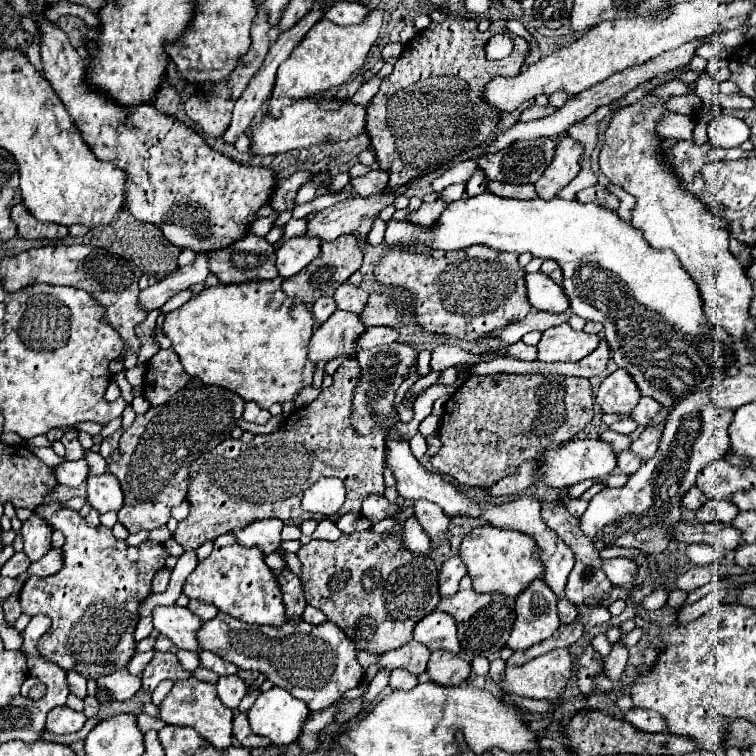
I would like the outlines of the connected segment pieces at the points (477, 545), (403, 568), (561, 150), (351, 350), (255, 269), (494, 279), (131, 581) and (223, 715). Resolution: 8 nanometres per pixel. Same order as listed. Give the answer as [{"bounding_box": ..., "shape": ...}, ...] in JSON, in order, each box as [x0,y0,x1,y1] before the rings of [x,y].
[{"bounding_box":[460,523,544,597],"shape":[[[488,523],[472,529],[464,537],[460,545],[460,559],[466,563],[472,587],[478,593],[502,593],[516,597],[536,577],[544,575],[544,567],[538,559],[538,547],[530,535],[520,531],[500,531],[496,527],[488,527]]]},{"bounding_box":[296,527,440,653],"shape":[[[396,527],[388,535],[376,531],[360,531],[352,535],[340,535],[336,541],[312,539],[296,551],[302,563],[302,587],[306,603],[320,609],[328,621],[336,623],[356,645],[358,651],[388,653],[404,647],[412,639],[416,623],[432,613],[440,601],[438,569],[430,557],[416,555],[402,545],[402,531]]]},{"bounding_box":[534,135,584,199],"shape":[[[570,135],[558,137],[556,155],[544,175],[534,183],[538,195],[542,199],[554,197],[560,189],[564,189],[580,171],[584,159],[584,145],[574,141]]]},{"bounding_box":[308,311,366,363],"shape":[[[336,311],[314,331],[308,347],[308,359],[312,363],[330,361],[336,357],[352,359],[358,353],[356,339],[360,339],[364,331],[366,327],[360,323],[360,317],[356,313]]]},{"bounding_box":[208,235,278,285],"shape":[[[246,235],[238,243],[232,243],[232,247],[210,253],[208,267],[226,285],[274,279],[278,277],[276,247],[262,237]]]},{"bounding_box":[374,245,528,341],"shape":[[[472,245],[464,251],[448,251],[442,259],[408,251],[408,247],[392,247],[376,265],[374,277],[382,287],[412,293],[412,315],[424,331],[446,331],[456,339],[478,341],[494,329],[502,329],[528,315],[526,271],[518,263],[518,255],[492,251],[484,245]]]},{"bounding_box":[20,503,168,679],"shape":[[[50,503],[50,505],[40,505],[36,513],[50,523],[54,529],[60,529],[66,535],[64,543],[64,567],[52,575],[52,577],[30,577],[22,591],[20,591],[20,603],[22,603],[22,613],[26,615],[38,615],[44,613],[52,617],[52,633],[44,633],[44,637],[38,643],[38,651],[44,659],[50,663],[60,665],[64,671],[76,671],[86,679],[98,679],[104,677],[120,667],[126,667],[128,661],[136,653],[136,641],[134,641],[134,629],[140,619],[138,609],[140,603],[150,595],[152,591],[152,577],[156,571],[164,567],[164,561],[168,557],[168,551],[164,545],[156,541],[144,541],[138,547],[128,547],[124,541],[116,539],[112,535],[112,529],[98,525],[90,527],[84,517],[80,517],[78,511],[64,509],[60,503]]]},{"bounding_box":[158,677,234,749],"shape":[[[190,677],[186,681],[174,681],[172,691],[158,705],[158,719],[162,719],[168,725],[194,727],[212,747],[218,747],[218,749],[230,747],[234,743],[234,737],[232,737],[232,711],[222,705],[214,685],[198,681],[196,677]]]}]

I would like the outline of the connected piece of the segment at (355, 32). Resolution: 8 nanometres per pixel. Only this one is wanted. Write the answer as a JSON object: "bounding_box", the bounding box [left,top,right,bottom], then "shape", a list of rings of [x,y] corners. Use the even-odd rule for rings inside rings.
{"bounding_box":[268,11,382,117],"shape":[[[372,11],[368,19],[360,25],[346,25],[340,27],[328,19],[318,21],[306,37],[298,43],[298,47],[292,51],[292,55],[282,63],[276,75],[276,85],[272,91],[272,97],[268,101],[268,113],[278,117],[280,109],[290,105],[290,101],[300,99],[300,97],[310,97],[320,91],[338,87],[346,83],[346,79],[364,65],[364,59],[374,45],[378,31],[382,27],[382,11]]]}

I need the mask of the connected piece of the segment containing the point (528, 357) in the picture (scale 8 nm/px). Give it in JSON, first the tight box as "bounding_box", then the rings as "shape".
{"bounding_box":[486,341,536,361],"shape":[[[522,341],[514,343],[514,345],[506,345],[506,347],[494,347],[494,349],[488,349],[486,353],[496,353],[496,355],[502,355],[502,357],[512,357],[512,359],[520,359],[520,361],[536,361],[536,346],[526,345]]]}

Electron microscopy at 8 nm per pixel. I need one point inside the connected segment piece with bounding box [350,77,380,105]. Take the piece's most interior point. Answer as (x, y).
(366, 92)

